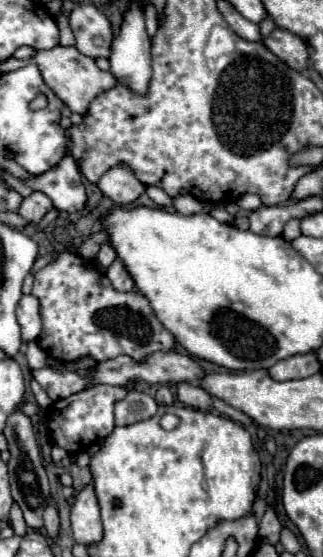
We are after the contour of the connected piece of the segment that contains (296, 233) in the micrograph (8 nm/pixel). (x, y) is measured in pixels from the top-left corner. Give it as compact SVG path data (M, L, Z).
M289 220L287 222L287 226L285 226L285 230L283 230L283 240L287 240L287 242L291 242L291 240L295 240L295 238L299 238L301 236L301 230L299 230L299 220Z

